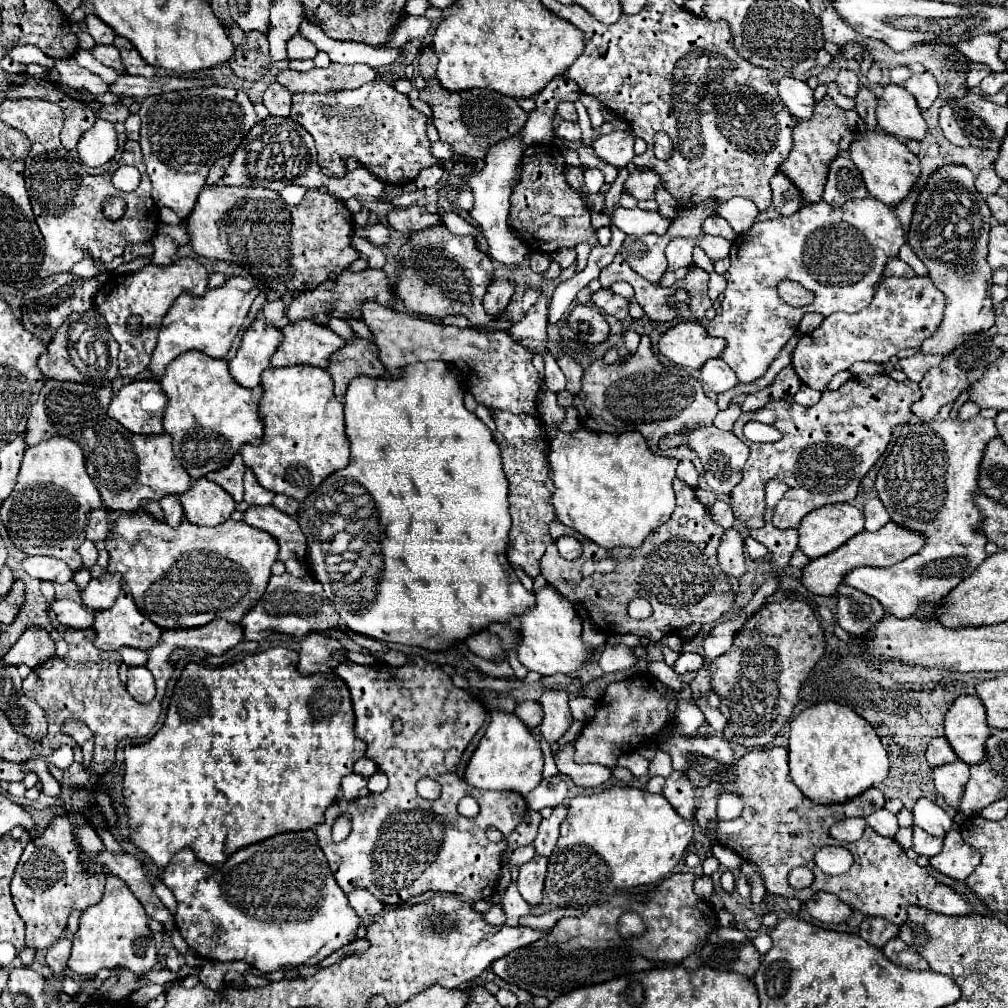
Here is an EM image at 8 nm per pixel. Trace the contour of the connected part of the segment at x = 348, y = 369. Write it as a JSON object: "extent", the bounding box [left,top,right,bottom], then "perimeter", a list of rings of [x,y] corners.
{"extent":[326,334,386,398],"perimeter":[[[358,334],[348,338],[344,348],[334,352],[334,356],[330,358],[330,366],[326,370],[334,380],[336,398],[344,396],[348,382],[358,374],[366,374],[366,376],[386,374],[382,362],[374,354],[374,344],[366,338],[358,338]]]}

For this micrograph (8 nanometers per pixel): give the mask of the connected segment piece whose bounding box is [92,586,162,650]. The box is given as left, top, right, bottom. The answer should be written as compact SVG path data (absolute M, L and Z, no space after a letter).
M126 586L122 588L120 596L116 598L114 606L110 610L100 610L100 612L94 612L94 646L98 646L100 650L118 650L120 646L132 646L132 648L140 648L140 650L150 650L152 646L158 644L158 638L162 634L162 630L150 622L148 618L144 618L134 600L132 600L132 594L130 590L126 590Z

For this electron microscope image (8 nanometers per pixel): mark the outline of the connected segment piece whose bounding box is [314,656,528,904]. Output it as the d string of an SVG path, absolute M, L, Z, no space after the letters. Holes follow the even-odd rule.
M410 656L408 662L400 668L394 668L384 662L362 666L346 660L336 668L336 674L350 688L354 714L356 714L356 736L368 744L366 756L374 758L374 762L378 764L378 770L384 772L390 780L390 786L382 794L368 794L366 798L356 798L356 800L336 800L326 810L326 822L314 828L318 836L318 844L328 858L330 870L338 886L346 894L352 890L352 886L368 888L384 904L402 904L402 902L408 902L412 896L418 896L428 890L464 894L472 902L494 896L498 890L502 858L508 848L506 838L520 824L528 806L526 806L526 800L516 792L474 790L472 786L466 786L462 778L456 776L456 764L460 762L464 748L468 746L468 742L474 738L474 734L480 730L480 726L486 720L488 710L484 708L484 704L478 698L470 696L466 690L456 688L450 682L450 676L442 672L438 664L426 662L420 656ZM394 718L402 720L400 734L394 734L392 730ZM422 776L428 776L442 786L442 794L438 800L424 800L414 792L416 782ZM466 794L472 794L480 804L480 814L474 818L460 816L456 810L460 798ZM344 814L350 816L352 820L352 832L346 840L336 844L330 836L330 826L336 822L338 816L344 816ZM488 826L494 826L502 832L504 836L502 842L496 842L496 844L488 842L484 834Z

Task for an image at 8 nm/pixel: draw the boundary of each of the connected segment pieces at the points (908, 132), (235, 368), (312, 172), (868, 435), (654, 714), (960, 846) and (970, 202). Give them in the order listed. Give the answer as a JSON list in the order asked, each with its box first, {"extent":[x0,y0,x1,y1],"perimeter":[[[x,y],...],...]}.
[{"extent":[876,84,928,140],"perimeter":[[[888,84],[882,88],[876,116],[878,128],[900,138],[922,140],[928,130],[926,120],[914,102],[914,96],[898,84]]]},{"extent":[228,318,282,388],"perimeter":[[[256,318],[242,334],[242,342],[234,358],[228,360],[232,378],[246,388],[260,384],[260,374],[270,366],[270,358],[276,352],[282,334],[276,326],[264,318]]]},{"extent":[222,116,328,192],"perimeter":[[[268,116],[266,120],[256,122],[254,128],[250,128],[248,138],[244,138],[238,144],[238,150],[234,150],[232,154],[232,164],[226,168],[226,174],[222,176],[222,182],[228,186],[248,186],[248,188],[270,188],[274,192],[284,190],[288,184],[296,184],[296,186],[304,186],[304,188],[320,188],[326,186],[328,176],[322,174],[318,162],[316,162],[316,148],[314,148],[314,140],[312,136],[306,132],[304,126],[300,126],[298,122],[292,122],[292,118],[274,118]]]},{"extent":[730,374,920,528],"perimeter":[[[860,374],[856,378],[848,378],[838,390],[822,390],[822,398],[814,406],[800,406],[794,400],[778,400],[778,402],[770,402],[770,406],[764,406],[762,410],[756,410],[756,412],[742,412],[732,430],[734,434],[738,434],[738,438],[742,436],[742,426],[750,420],[756,420],[756,422],[778,428],[782,432],[782,440],[768,442],[768,444],[748,442],[750,458],[744,466],[744,478],[730,494],[730,506],[734,510],[734,516],[748,528],[762,528],[764,512],[766,512],[764,486],[770,480],[780,480],[780,482],[788,484],[788,492],[782,496],[782,500],[772,510],[772,524],[776,528],[798,528],[800,520],[810,510],[816,510],[826,504],[850,502],[858,492],[860,480],[868,474],[868,470],[884,454],[884,450],[892,438],[894,426],[904,424],[914,418],[910,404],[914,404],[918,398],[920,398],[920,388],[912,380],[896,382],[888,374],[876,374],[876,376]]]},{"extent":[574,676,672,768],"perimeter":[[[652,676],[626,678],[622,682],[612,682],[602,698],[598,700],[596,716],[586,724],[576,740],[574,762],[578,764],[604,764],[614,768],[620,754],[634,750],[646,738],[656,736],[670,720],[672,710],[668,708],[668,688]]]},{"extent":[930,826,980,880],"perimeter":[[[954,826],[944,836],[942,852],[930,858],[930,866],[956,880],[966,880],[968,874],[972,874],[978,864],[980,864],[980,854],[974,854],[972,846],[962,842],[958,826]]]},{"extent":[908,166,994,354],"perimeter":[[[966,166],[934,170],[920,190],[908,230],[908,244],[928,268],[934,286],[946,296],[942,326],[922,342],[920,350],[924,354],[948,354],[964,342],[964,334],[978,334],[994,324],[992,300],[988,298],[992,268],[986,262],[990,222],[990,208],[976,190],[974,174]]]}]

